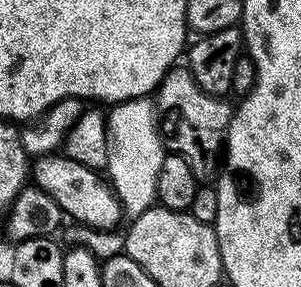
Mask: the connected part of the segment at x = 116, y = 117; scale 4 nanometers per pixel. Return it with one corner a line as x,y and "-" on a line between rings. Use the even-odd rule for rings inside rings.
151,97
131,98
115,103
107,111
105,124
108,165
106,178
111,190
129,219
142,216
151,206
157,205
158,172
165,156
164,141
156,127
156,108

